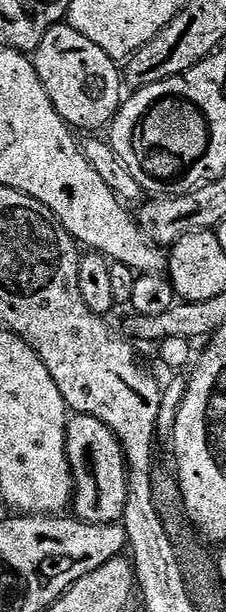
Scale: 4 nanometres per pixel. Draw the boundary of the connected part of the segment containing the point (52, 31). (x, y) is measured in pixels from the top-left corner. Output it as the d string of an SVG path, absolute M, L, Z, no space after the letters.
M57 24L52 26L46 32L46 36L42 36L42 40L38 44L38 48L34 51L34 61L38 76L42 80L42 84L46 88L46 92L50 96L50 100L54 104L54 108L63 116L65 122L67 122L69 126L75 128L77 131L94 130L90 132L96 132L98 131L96 129L98 129L99 126L106 125L107 122L115 116L116 109L120 106L120 74L116 71L116 66L118 66L117 59L110 57L105 50L105 47L101 45L101 43L95 42L91 36L85 34L83 29L77 28L72 24Z

